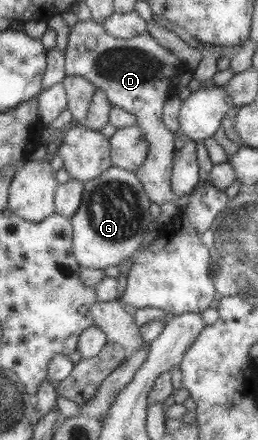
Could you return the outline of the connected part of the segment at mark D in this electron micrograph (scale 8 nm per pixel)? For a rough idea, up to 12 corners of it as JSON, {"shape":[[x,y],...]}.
{"shape":[[71,27],[66,75],[137,117],[150,201],[170,186],[175,133],[161,119],[185,63],[147,32]]}

